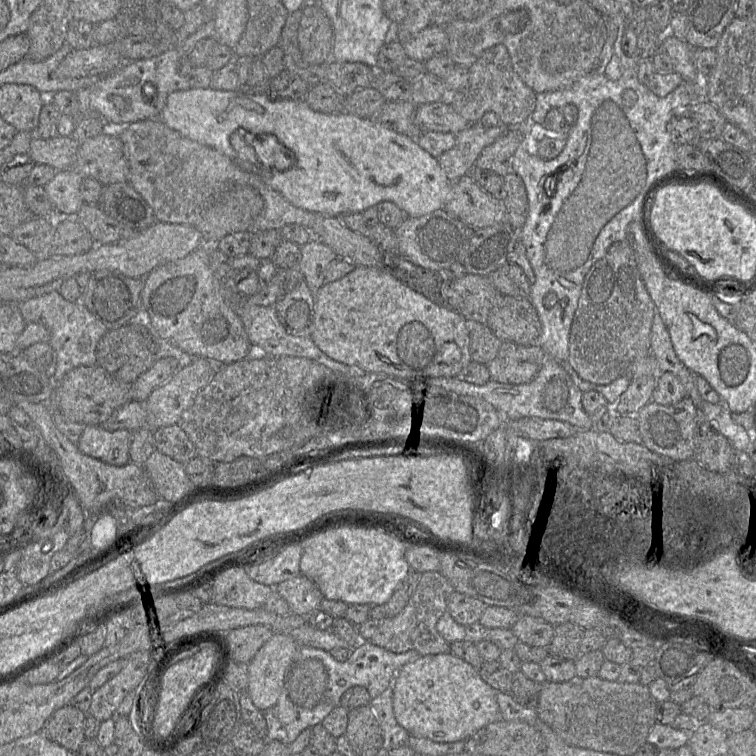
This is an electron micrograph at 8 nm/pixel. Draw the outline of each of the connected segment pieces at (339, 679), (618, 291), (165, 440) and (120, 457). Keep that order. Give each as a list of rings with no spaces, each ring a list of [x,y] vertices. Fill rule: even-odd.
[[[370,641],[358,643],[346,661],[336,660],[329,651],[323,649],[299,646],[286,672],[282,693],[274,706],[275,715],[286,730],[286,743],[290,745],[304,729],[322,723],[340,705],[342,695],[349,688],[365,687],[371,699],[375,698],[392,687],[396,674],[404,665],[420,657],[422,655],[417,651],[394,653]]]
[[[625,239],[613,243],[607,249],[605,254],[591,266],[586,276],[584,277],[581,293],[578,299],[576,311],[573,316],[569,334],[568,362],[570,366],[573,368],[573,370],[578,374],[578,376],[581,379],[597,385],[607,385],[623,375],[630,375],[630,371],[632,369],[633,364],[637,362],[639,359],[642,359],[648,354],[650,354],[650,333],[651,333],[651,326],[654,314],[655,314],[655,305],[642,281],[636,263],[635,254],[631,249],[628,241]]]
[[[178,425],[165,426],[153,431],[155,450],[187,464],[196,457],[196,449],[185,431]]]
[[[86,425],[78,443],[79,450],[104,463],[123,466],[130,462],[129,448],[133,432],[126,429],[110,431],[101,425]]]

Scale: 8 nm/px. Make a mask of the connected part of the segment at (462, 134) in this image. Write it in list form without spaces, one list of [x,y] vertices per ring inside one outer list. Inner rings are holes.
[[[501,123],[494,127],[470,124],[469,127],[455,134],[454,147],[437,158],[448,179],[454,182],[468,174],[482,150],[504,135],[509,128]]]

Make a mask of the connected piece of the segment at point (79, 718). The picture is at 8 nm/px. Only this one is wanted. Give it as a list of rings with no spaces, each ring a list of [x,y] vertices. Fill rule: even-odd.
[[[72,704],[56,710],[40,731],[47,739],[77,753],[85,738],[87,713]]]

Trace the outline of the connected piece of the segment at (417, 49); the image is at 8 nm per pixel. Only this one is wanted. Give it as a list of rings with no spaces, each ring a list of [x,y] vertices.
[[[430,25],[416,37],[402,45],[409,58],[425,62],[434,55],[445,53],[448,36],[444,28]]]

